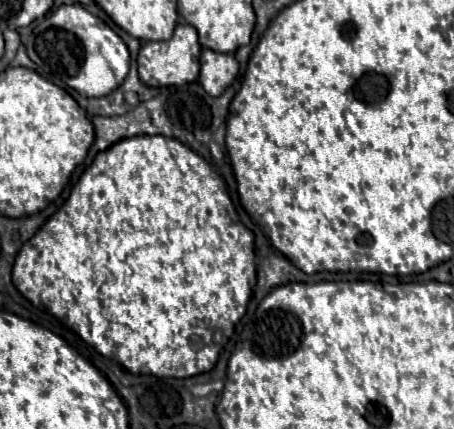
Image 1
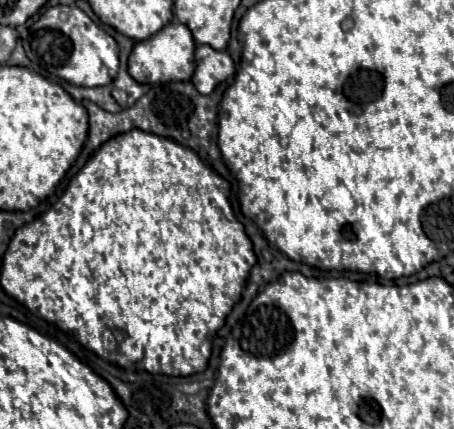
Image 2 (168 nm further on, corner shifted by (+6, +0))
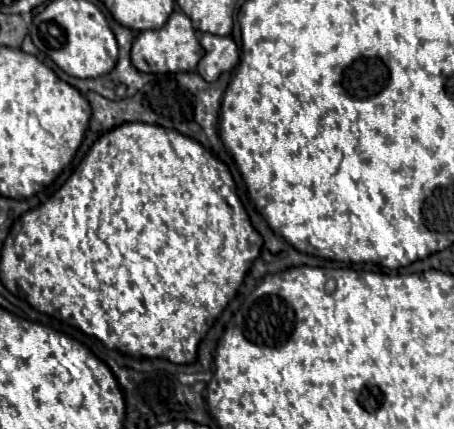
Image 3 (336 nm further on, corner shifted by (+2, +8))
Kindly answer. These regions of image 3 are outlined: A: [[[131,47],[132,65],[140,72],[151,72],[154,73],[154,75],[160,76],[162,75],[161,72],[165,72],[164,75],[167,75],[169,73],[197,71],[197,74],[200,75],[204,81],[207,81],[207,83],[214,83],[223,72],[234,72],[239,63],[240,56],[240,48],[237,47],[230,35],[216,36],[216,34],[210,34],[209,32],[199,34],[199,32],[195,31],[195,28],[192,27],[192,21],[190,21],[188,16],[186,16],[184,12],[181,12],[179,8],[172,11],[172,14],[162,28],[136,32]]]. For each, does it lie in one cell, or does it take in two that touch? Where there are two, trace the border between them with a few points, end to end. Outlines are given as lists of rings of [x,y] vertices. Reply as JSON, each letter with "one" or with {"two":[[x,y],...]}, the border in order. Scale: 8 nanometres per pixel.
{"A":{"two":[[199,34],[199,44],[204,51],[196,65],[197,70]]}}

